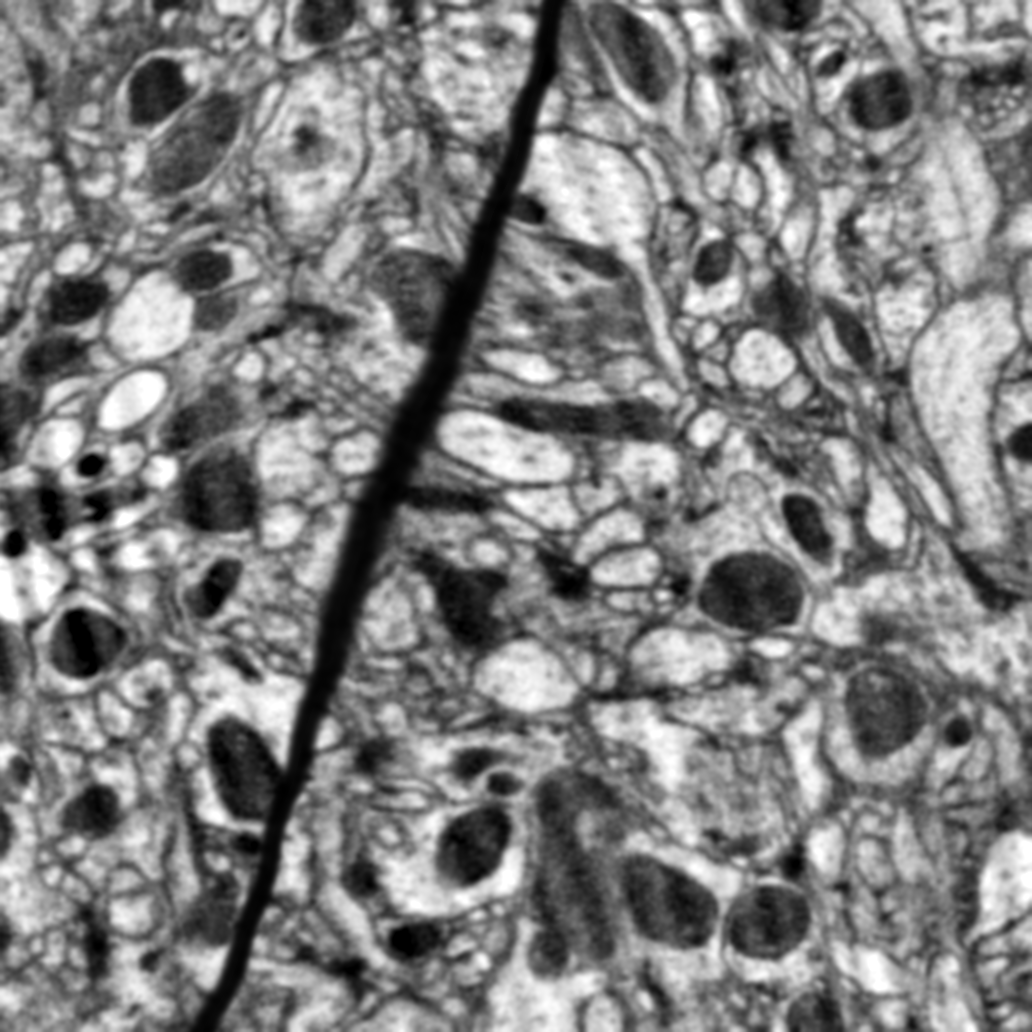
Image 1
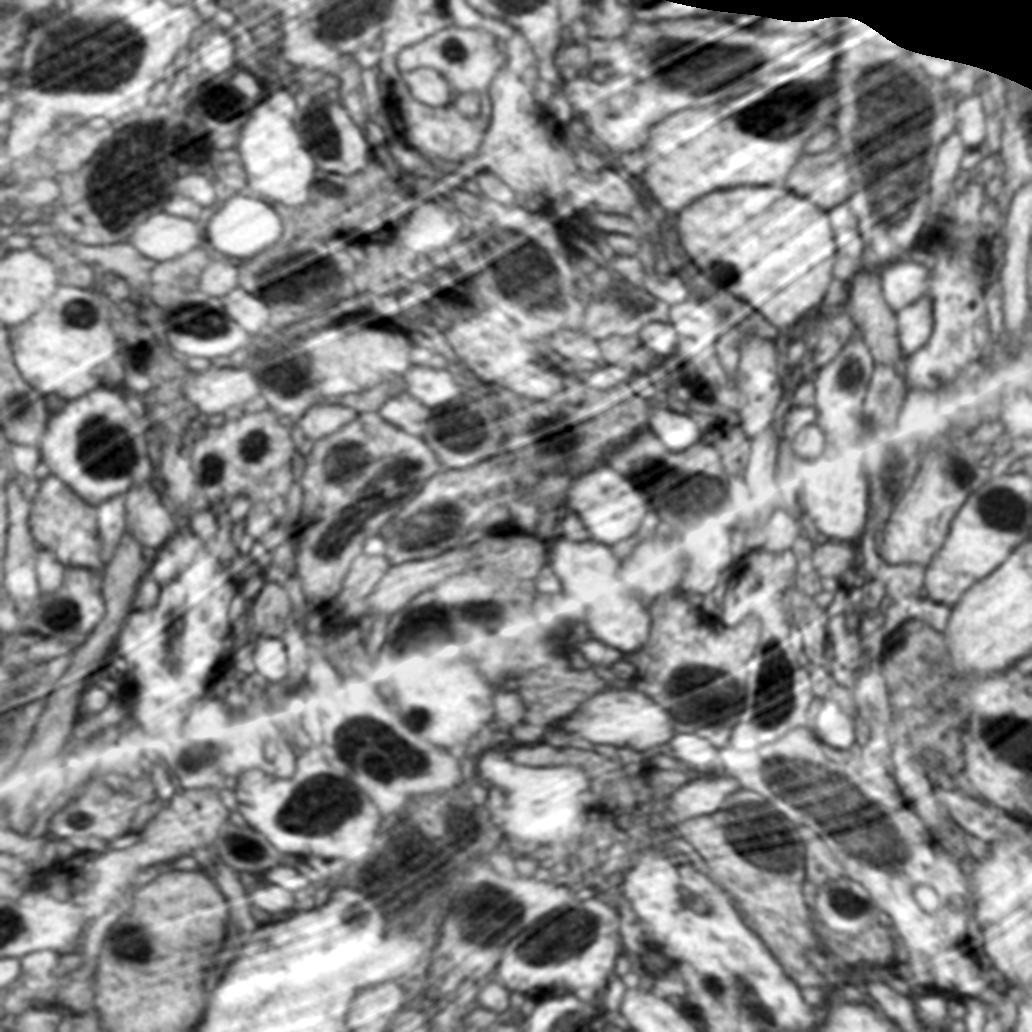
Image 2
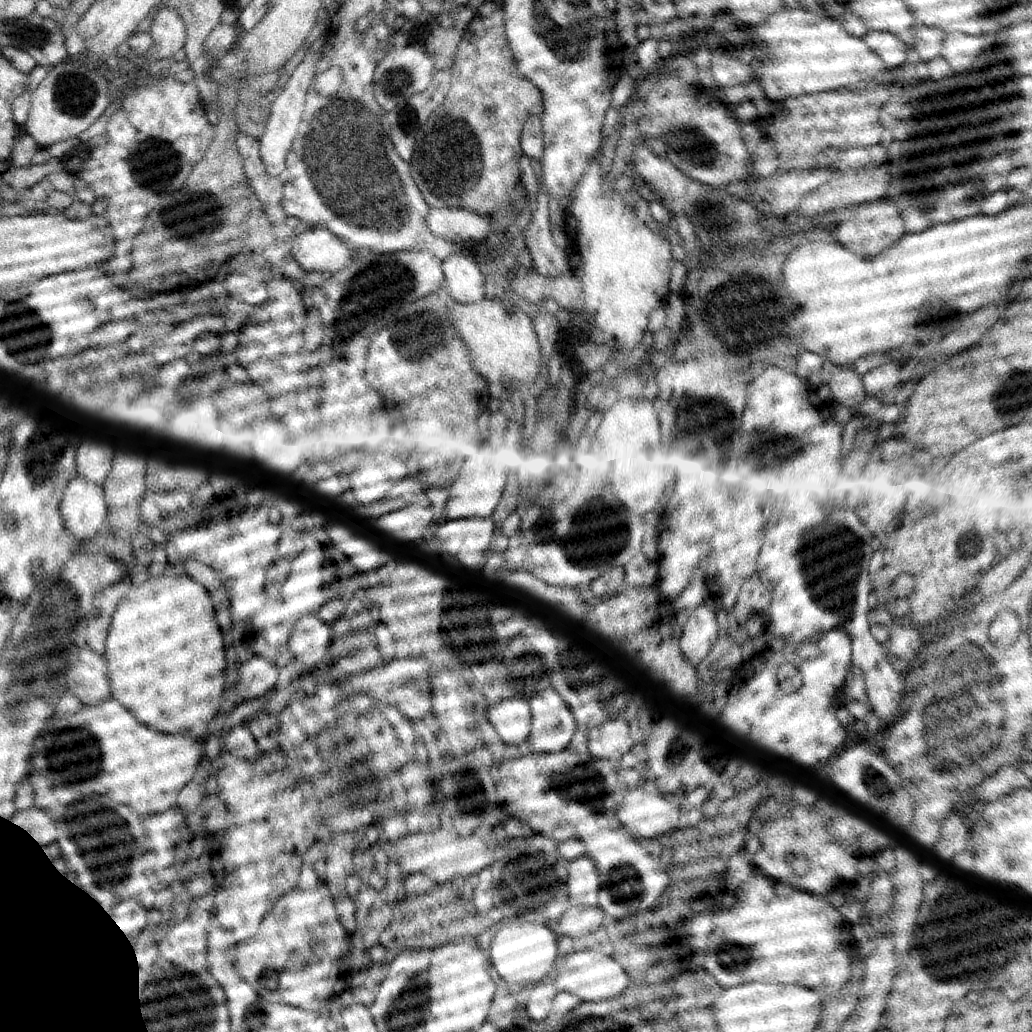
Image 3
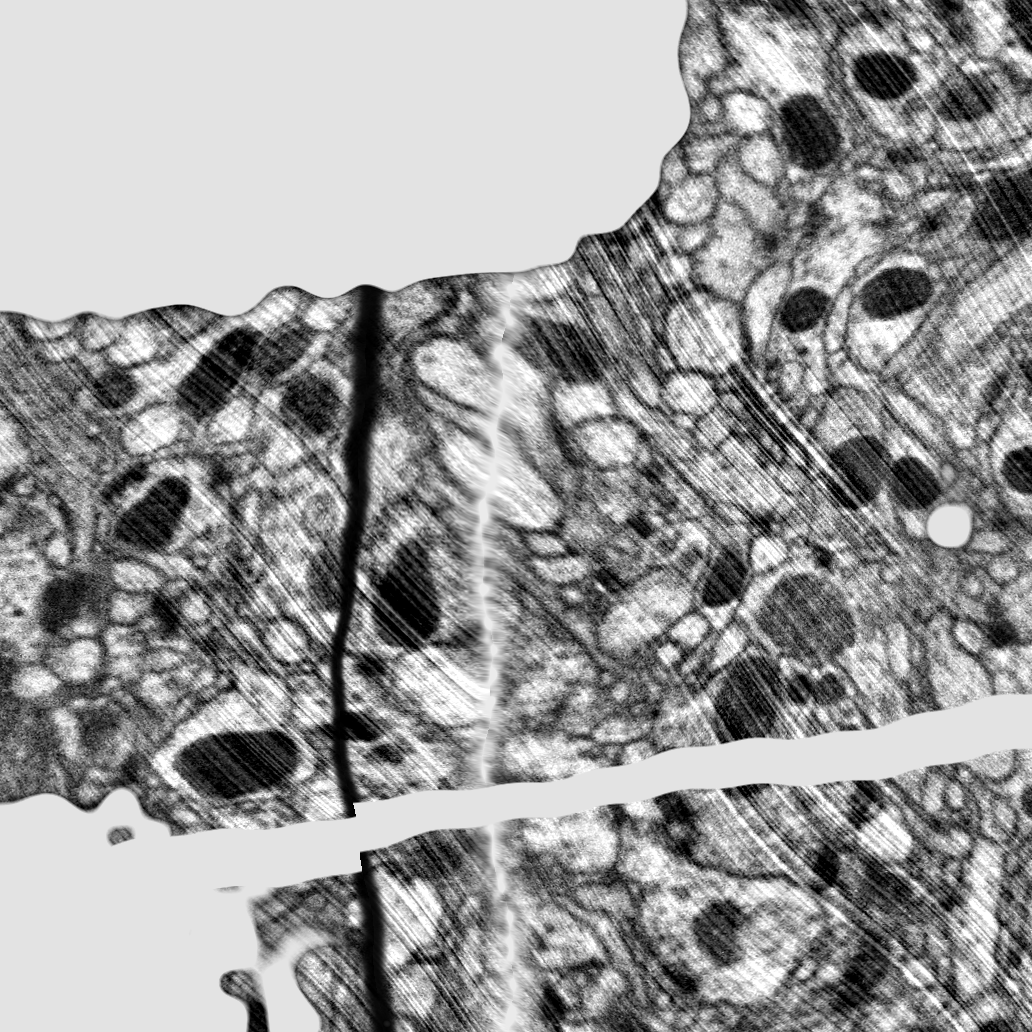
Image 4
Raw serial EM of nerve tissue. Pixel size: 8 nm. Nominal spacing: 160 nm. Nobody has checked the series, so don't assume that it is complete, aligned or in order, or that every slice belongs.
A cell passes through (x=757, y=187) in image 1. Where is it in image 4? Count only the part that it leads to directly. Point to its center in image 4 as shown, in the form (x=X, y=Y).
(x=759, y=158)

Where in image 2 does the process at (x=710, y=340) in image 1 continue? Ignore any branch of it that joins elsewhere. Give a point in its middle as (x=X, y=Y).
(x=811, y=441)

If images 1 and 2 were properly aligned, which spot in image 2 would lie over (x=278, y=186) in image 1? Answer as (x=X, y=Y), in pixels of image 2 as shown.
(x=405, y=103)

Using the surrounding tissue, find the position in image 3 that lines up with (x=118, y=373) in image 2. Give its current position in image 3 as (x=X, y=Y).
(x=741, y=882)

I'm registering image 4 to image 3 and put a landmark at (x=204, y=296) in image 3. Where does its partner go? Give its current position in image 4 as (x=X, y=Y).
(x=801, y=442)

